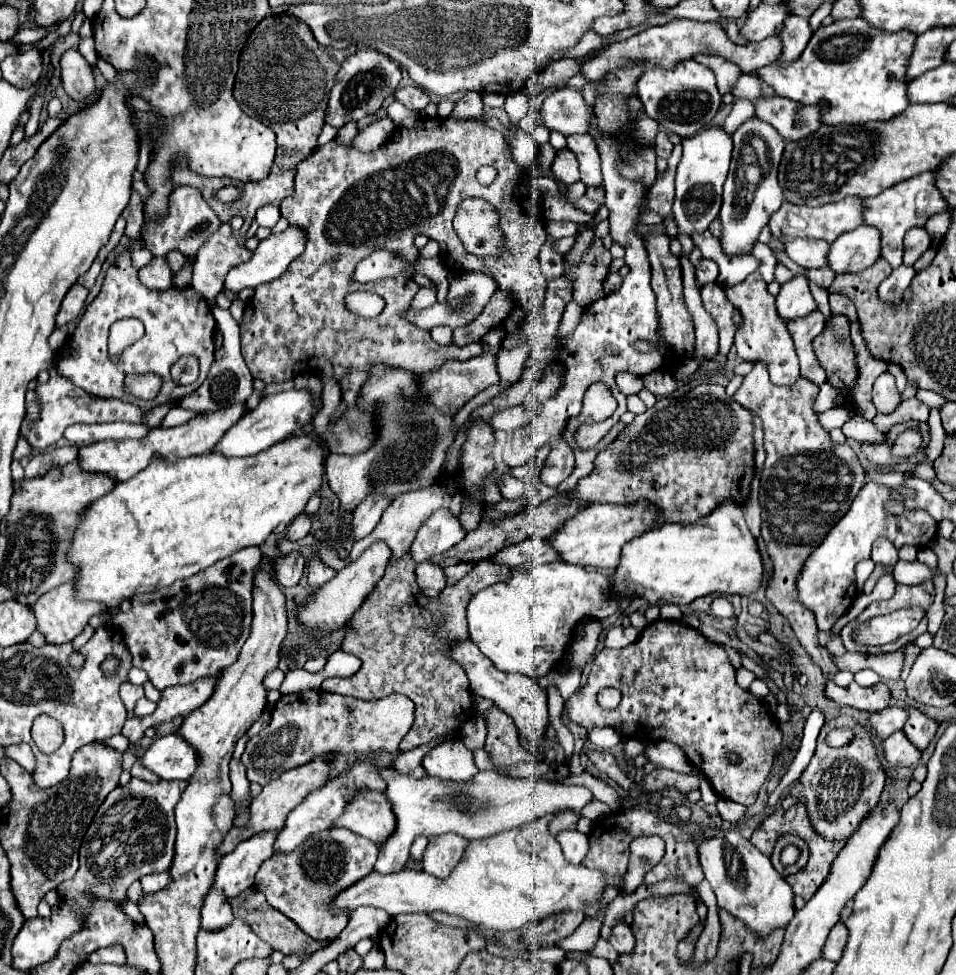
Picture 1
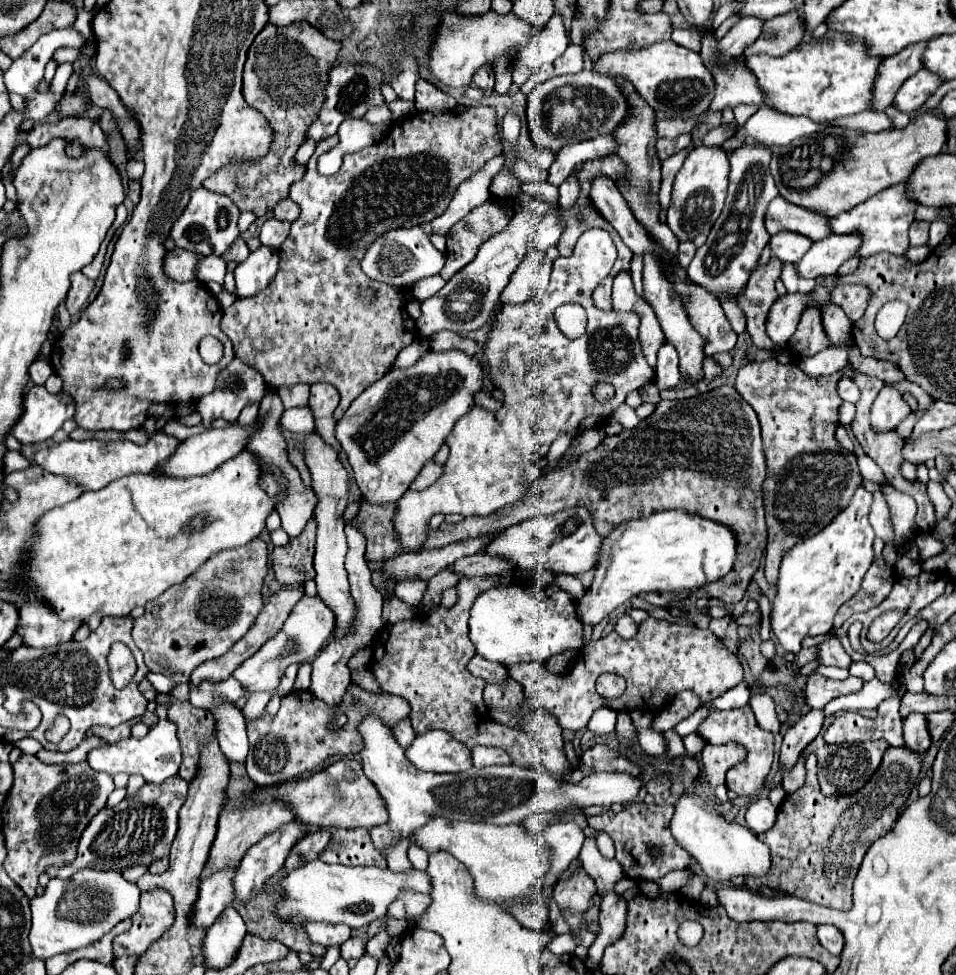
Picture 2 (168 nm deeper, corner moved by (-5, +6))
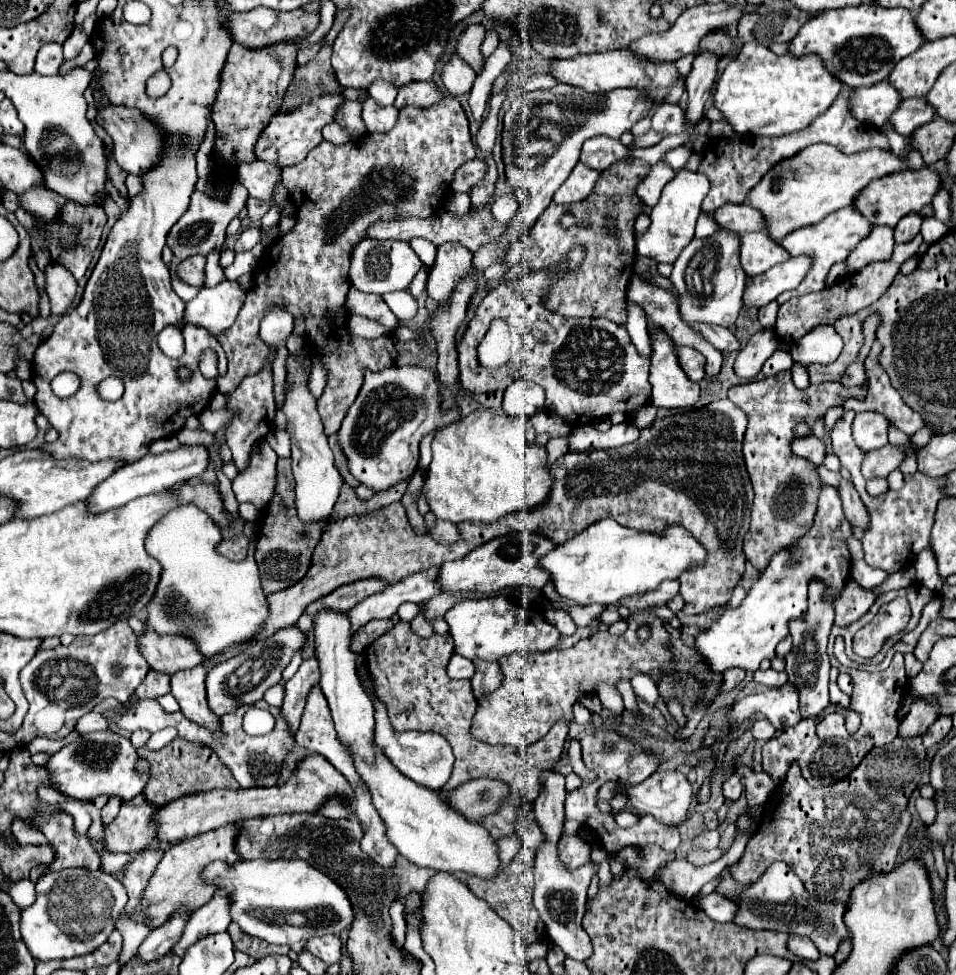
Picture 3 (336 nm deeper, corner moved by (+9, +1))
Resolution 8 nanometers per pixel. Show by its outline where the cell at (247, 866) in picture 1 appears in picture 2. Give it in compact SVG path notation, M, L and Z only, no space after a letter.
M236 866L232 870L218 870L200 884L200 894L196 902L196 912L192 914L192 924L210 928L224 908L232 904L232 878L236 876Z

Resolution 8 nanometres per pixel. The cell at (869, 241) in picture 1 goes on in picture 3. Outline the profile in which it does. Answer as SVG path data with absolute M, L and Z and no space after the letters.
M792 257L786 263L772 267L770 271L752 277L744 289L744 307L746 309L760 309L776 299L780 293L790 291L800 285L804 275L808 273L812 261L810 257Z

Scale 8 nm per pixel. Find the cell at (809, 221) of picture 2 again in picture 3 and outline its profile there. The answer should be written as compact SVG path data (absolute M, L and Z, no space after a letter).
M742 203L742 205L724 205L718 207L718 211L712 213L714 221L718 221L720 227L742 233L742 231L764 231L764 221L760 211L754 207Z

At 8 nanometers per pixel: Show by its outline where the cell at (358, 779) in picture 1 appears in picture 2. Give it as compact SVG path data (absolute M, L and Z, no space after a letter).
M292 820L284 826L280 826L280 830L276 830L276 834L268 834L268 838L262 838L256 846L252 846L244 858L240 860L240 866L238 866L238 874L234 878L234 888L236 888L236 900L250 900L258 894L258 890L264 886L264 880L270 878L276 870L282 868L288 852L308 834L308 830L304 828L304 824L300 820Z

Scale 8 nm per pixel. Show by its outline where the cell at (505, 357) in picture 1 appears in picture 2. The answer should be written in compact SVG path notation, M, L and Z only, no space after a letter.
M474 406L466 416L456 422L454 430L446 438L446 444L450 446L450 452L444 464L444 474L426 490L408 490L398 502L394 526L396 536L400 538L400 546L406 552L420 550L432 514L442 512L484 516L520 500L526 492L526 486L522 484L522 456L508 444L506 434L500 428L494 412Z

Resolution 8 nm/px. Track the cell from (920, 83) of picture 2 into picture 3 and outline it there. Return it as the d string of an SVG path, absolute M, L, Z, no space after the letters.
M876 83L872 87L860 87L850 95L850 113L854 113L854 119L862 125L870 127L882 127L888 117L898 109L900 95L886 83Z

